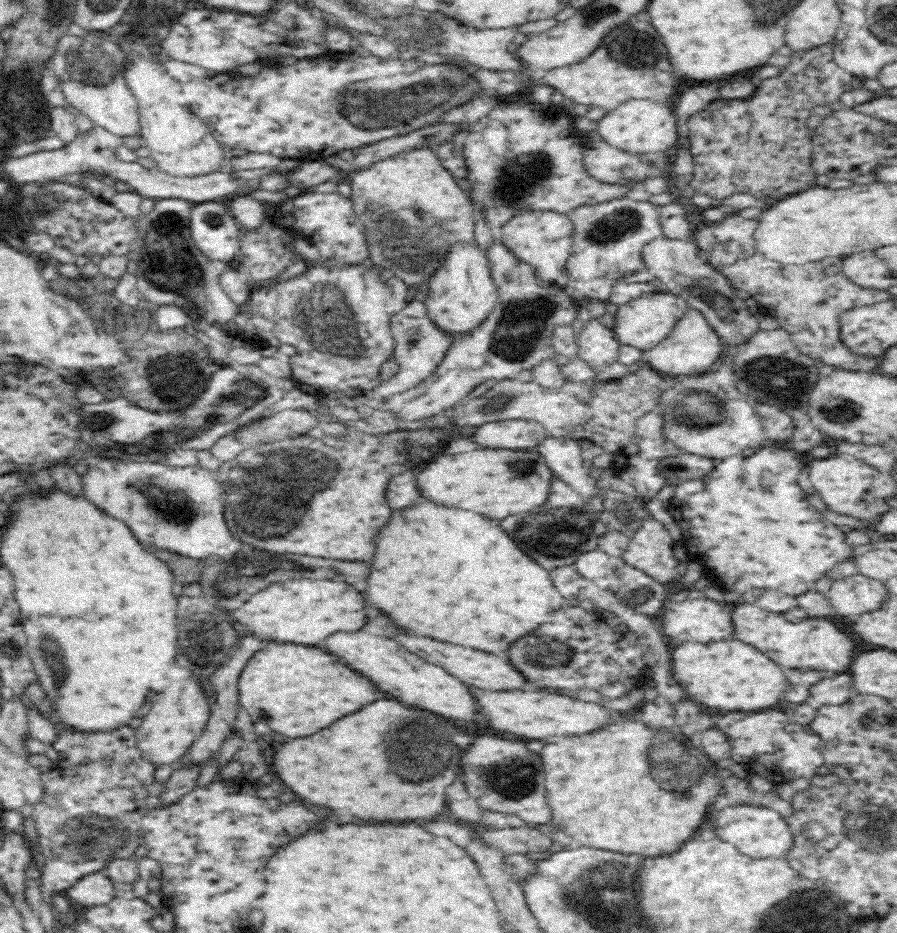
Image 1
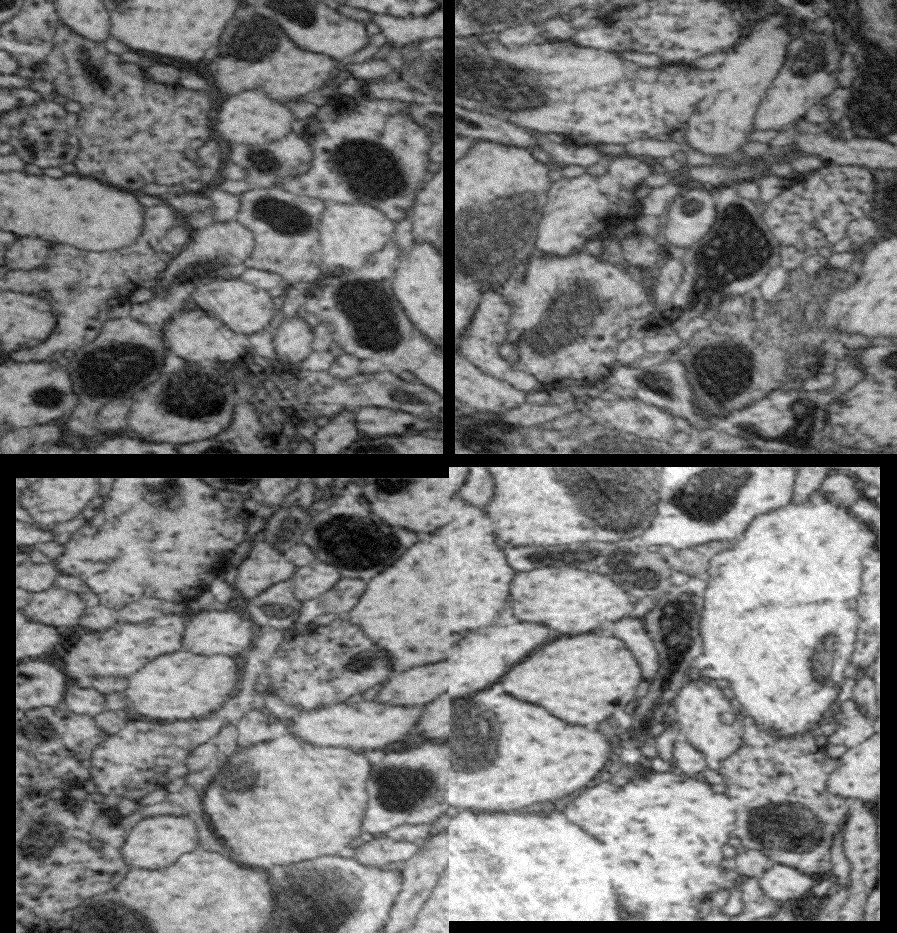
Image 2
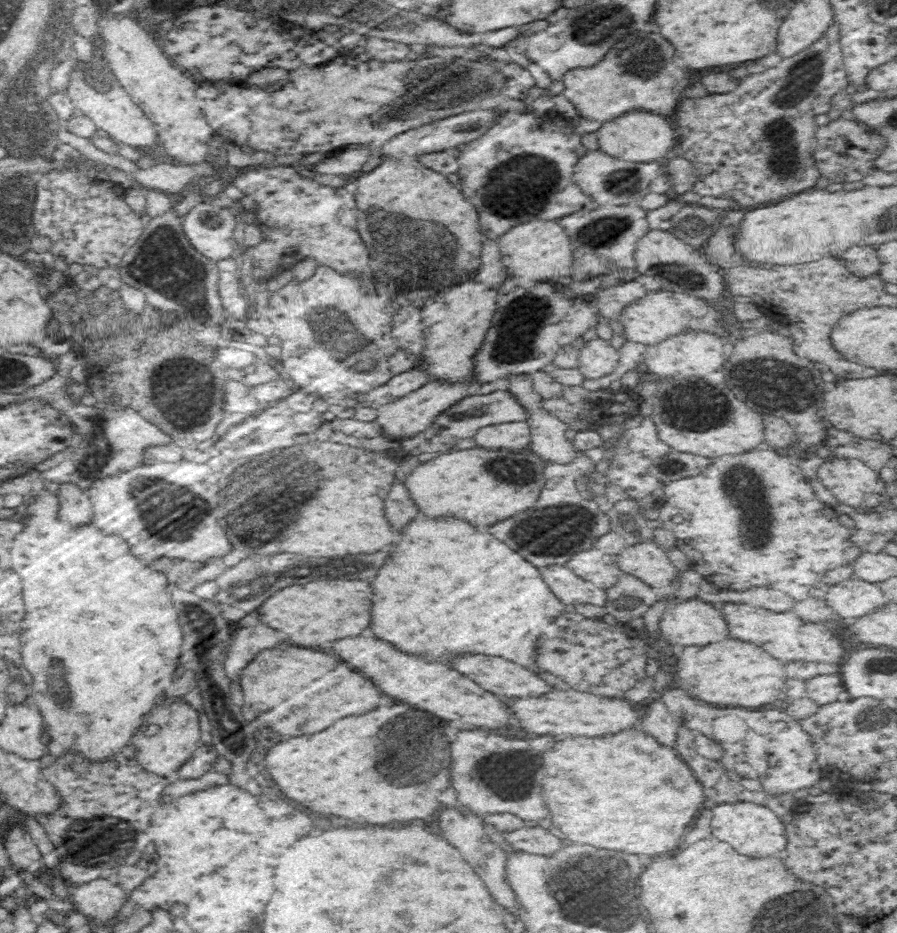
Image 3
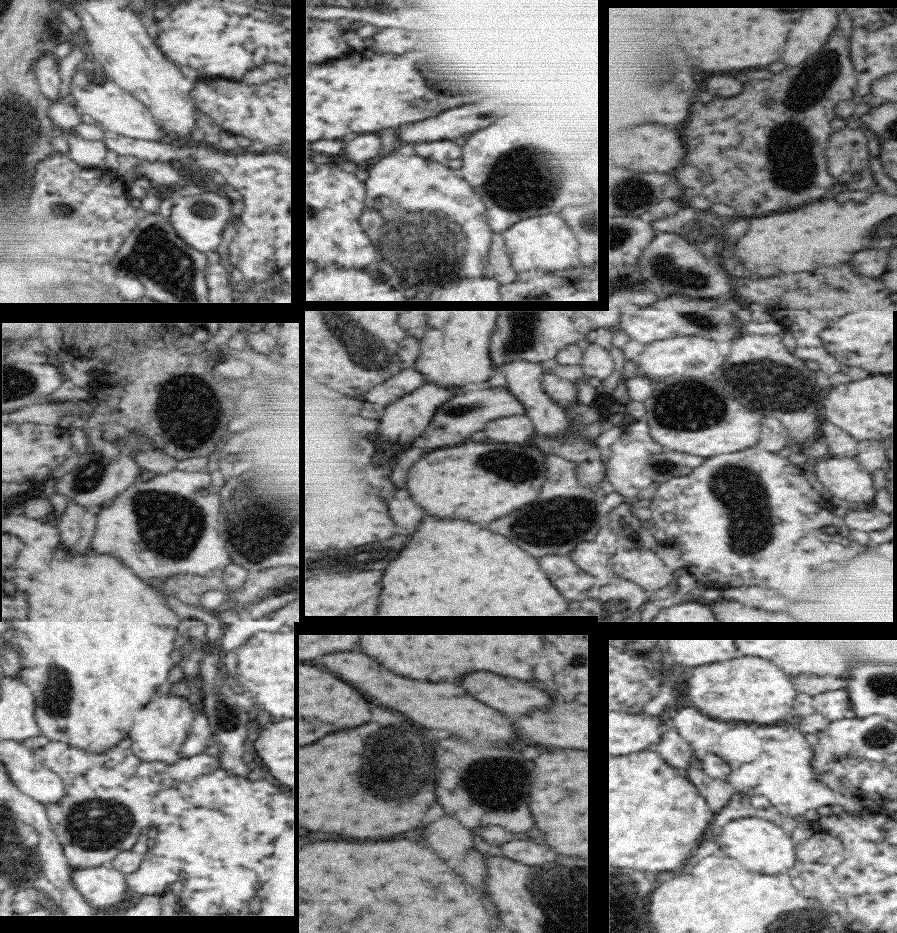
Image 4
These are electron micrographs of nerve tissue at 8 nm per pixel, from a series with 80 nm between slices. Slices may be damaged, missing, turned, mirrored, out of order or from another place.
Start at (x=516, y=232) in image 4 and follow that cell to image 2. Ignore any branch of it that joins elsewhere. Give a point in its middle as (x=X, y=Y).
(x=347, y=232)

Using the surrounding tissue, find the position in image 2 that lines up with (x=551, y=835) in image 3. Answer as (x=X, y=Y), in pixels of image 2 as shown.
(x=361, y=846)

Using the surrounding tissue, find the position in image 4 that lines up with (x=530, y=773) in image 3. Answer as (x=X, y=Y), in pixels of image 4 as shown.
(x=520, y=786)

